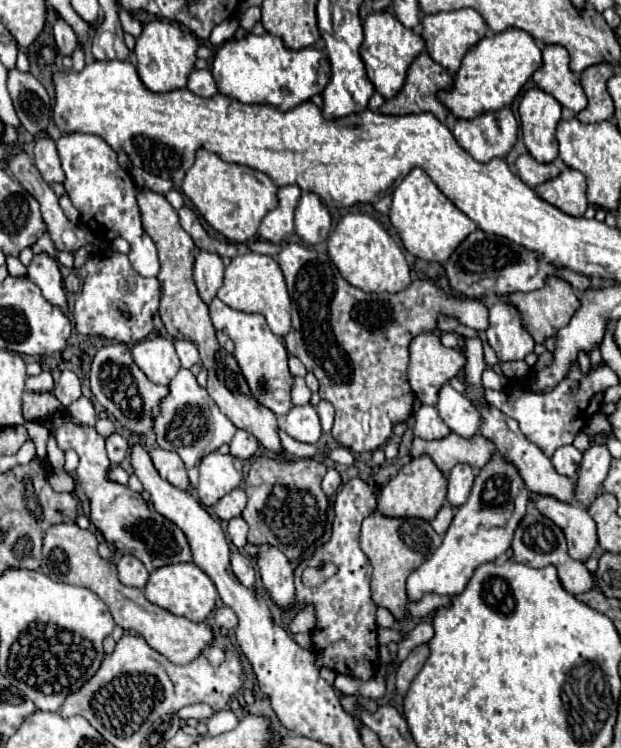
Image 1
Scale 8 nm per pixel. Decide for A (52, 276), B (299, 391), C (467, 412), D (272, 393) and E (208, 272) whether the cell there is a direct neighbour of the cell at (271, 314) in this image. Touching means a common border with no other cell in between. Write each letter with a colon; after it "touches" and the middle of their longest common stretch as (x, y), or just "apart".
A: apart
B: apart
C: apart
D: touches (250, 312)
E: touches (222, 279)

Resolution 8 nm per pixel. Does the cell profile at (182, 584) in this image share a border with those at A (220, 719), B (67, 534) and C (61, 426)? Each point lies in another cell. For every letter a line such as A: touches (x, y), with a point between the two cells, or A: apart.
A: apart
B: touches (170, 611)
C: touches (169, 564)

